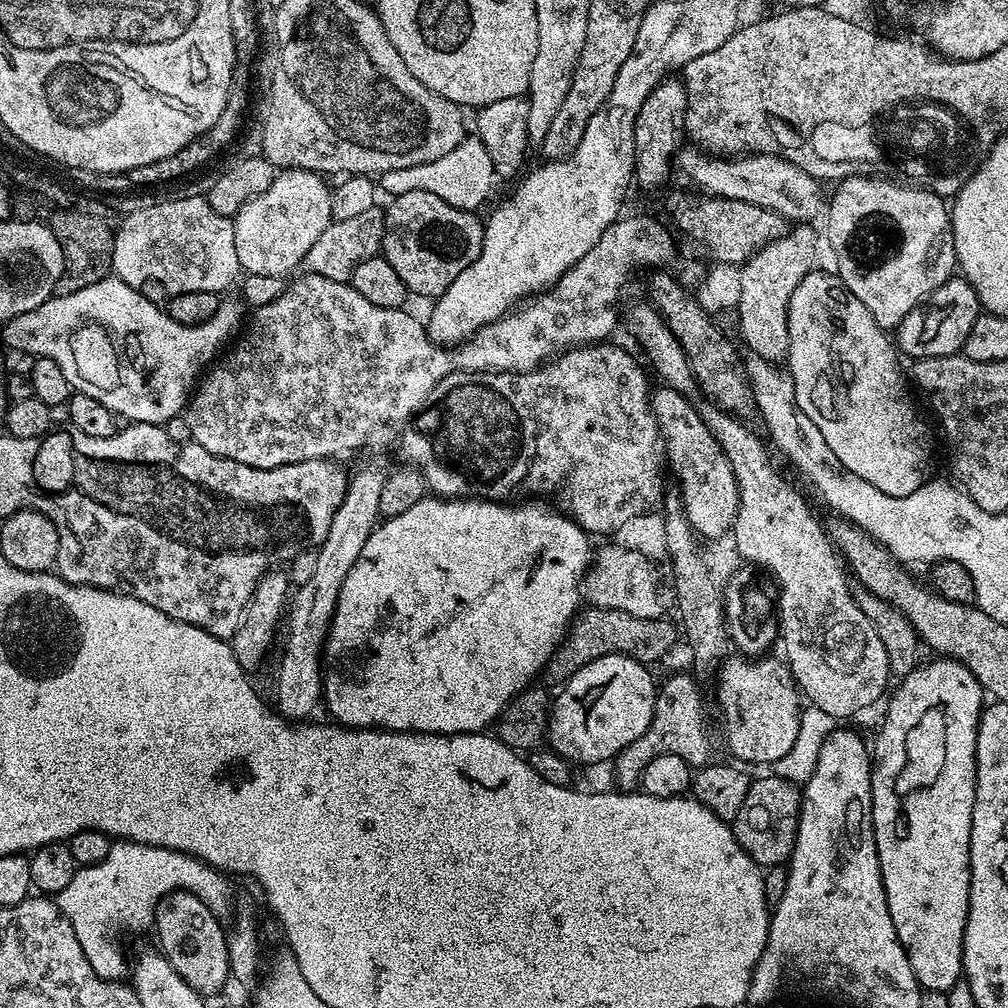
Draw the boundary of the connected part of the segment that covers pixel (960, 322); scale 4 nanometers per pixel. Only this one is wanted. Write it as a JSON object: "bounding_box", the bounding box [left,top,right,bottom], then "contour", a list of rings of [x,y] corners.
{"bounding_box":[894,275,982,358],"contour":[[[953,275],[938,290],[934,290],[924,303],[919,304],[900,325],[894,329],[894,344],[901,353],[911,358],[934,358],[935,356],[954,356],[963,349],[975,320],[980,317],[982,309],[980,300],[968,285],[963,275]]]}

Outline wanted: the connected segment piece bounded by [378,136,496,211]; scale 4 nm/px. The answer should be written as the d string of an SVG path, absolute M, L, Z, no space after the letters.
M466 136L449 154L442 155L432 163L403 167L381 173L378 178L379 191L390 198L401 196L413 190L425 190L437 194L444 202L468 211L477 211L489 196L496 182L495 168L489 151L478 136Z

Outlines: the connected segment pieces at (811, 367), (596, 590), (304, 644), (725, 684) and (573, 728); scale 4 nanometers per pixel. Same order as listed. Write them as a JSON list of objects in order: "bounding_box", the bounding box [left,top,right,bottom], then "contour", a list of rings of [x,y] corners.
[{"bounding_box":[786,270,932,496],"contour":[[[813,270],[806,274],[806,278],[802,278],[802,282],[798,282],[798,286],[794,286],[794,294],[790,294],[788,307],[788,355],[786,357],[788,367],[786,367],[786,372],[793,380],[798,406],[802,408],[807,418],[818,426],[827,445],[834,450],[838,462],[842,462],[846,470],[858,474],[858,478],[870,482],[870,486],[878,486],[882,494],[905,496],[914,494],[914,490],[928,483],[930,479],[928,471],[932,468],[932,444],[928,441],[928,428],[924,425],[923,418],[916,413],[916,408],[912,405],[912,396],[908,393],[907,386],[904,385],[904,376],[900,373],[900,364],[896,361],[896,356],[898,357],[898,352],[889,333],[880,328],[878,322],[874,322],[874,314],[870,314],[870,310],[866,310],[866,306],[862,306],[862,302],[858,302],[854,294],[850,294],[850,290],[840,281],[837,273]]]},{"bounding_box":[582,542,665,618],"contour":[[[608,542],[600,553],[593,555],[584,577],[582,596],[591,607],[606,610],[626,610],[634,618],[661,618],[665,615],[664,600],[660,597],[660,576],[653,561],[636,550],[624,549]]]},{"bounding_box":[276,427,394,722],"contour":[[[389,427],[377,428],[369,437],[366,443],[366,450],[369,450],[371,456],[365,458],[351,473],[347,486],[347,492],[344,495],[342,506],[334,514],[334,521],[330,524],[330,531],[318,549],[317,566],[313,571],[313,576],[309,581],[299,585],[291,597],[288,611],[286,614],[286,628],[288,624],[288,634],[284,644],[284,652],[278,668],[278,678],[276,680],[276,705],[277,711],[285,719],[292,722],[302,722],[309,719],[309,716],[322,700],[323,695],[323,673],[324,659],[323,652],[327,645],[330,633],[333,612],[337,606],[338,594],[341,593],[342,584],[346,580],[346,575],[358,560],[358,556],[365,546],[365,540],[375,528],[380,518],[379,506],[380,495],[384,487],[384,482],[392,471],[392,465],[389,464],[386,457],[383,456],[388,448],[393,447],[394,440],[390,438],[391,429]]]},{"bounding_box":[716,655,802,766],"contour":[[[729,655],[719,665],[720,685],[716,688],[716,696],[720,699],[720,708],[724,711],[724,728],[728,731],[728,748],[737,756],[737,758],[735,757],[737,761],[745,760],[745,762],[740,761],[745,765],[767,764],[767,766],[772,766],[776,763],[776,760],[782,758],[787,751],[792,749],[794,740],[798,738],[802,696],[786,679],[789,670],[787,663],[783,659],[745,659],[743,655],[735,655]]]},{"bounding_box":[546,654,658,766],"contour":[[[610,654],[582,666],[582,670],[563,681],[564,689],[554,696],[548,714],[546,740],[551,751],[576,766],[615,761],[623,748],[646,734],[654,718],[658,684],[648,672],[647,664]]]}]

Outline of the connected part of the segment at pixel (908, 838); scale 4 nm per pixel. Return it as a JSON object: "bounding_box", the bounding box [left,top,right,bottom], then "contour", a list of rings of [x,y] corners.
{"bounding_box":[872,658,986,993],"contour":[[[932,658],[929,664],[924,662],[917,663],[912,671],[899,681],[896,693],[892,696],[892,701],[888,704],[888,709],[884,712],[884,721],[880,724],[880,733],[876,736],[876,748],[874,744],[874,755],[872,761],[872,829],[874,830],[874,838],[876,839],[876,853],[878,854],[878,862],[882,870],[882,882],[886,890],[886,902],[890,906],[890,918],[894,922],[894,930],[898,934],[898,938],[902,942],[902,946],[906,950],[906,958],[910,958],[910,970],[914,970],[914,978],[920,983],[921,989],[929,992],[947,992],[949,993],[954,985],[962,979],[964,971],[964,931],[966,930],[966,922],[968,921],[968,899],[970,898],[970,882],[972,881],[972,871],[970,870],[970,830],[972,829],[972,815],[974,814],[974,798],[976,797],[976,728],[980,725],[980,713],[986,704],[986,693],[982,685],[978,682],[978,678],[974,678],[974,674],[970,674],[970,670],[966,666],[962,666],[957,660],[951,658]]]}

